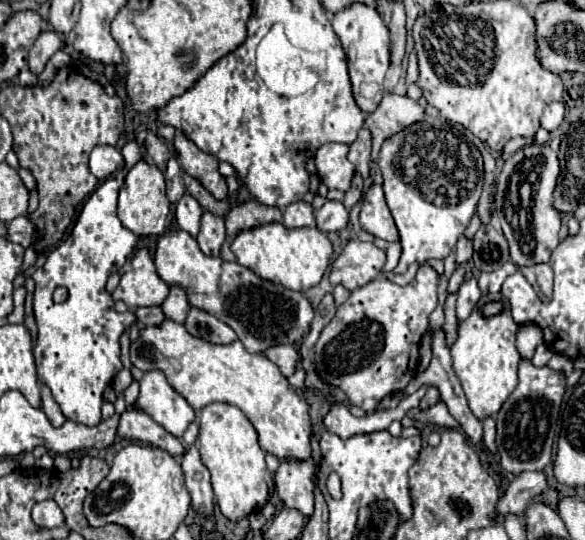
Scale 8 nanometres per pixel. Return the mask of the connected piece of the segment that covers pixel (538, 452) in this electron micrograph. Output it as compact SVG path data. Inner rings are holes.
M531 360L519 362L519 384L497 412L497 452L505 472L521 474L527 470L543 470L551 462L551 448L559 422L559 410L565 394L565 374L549 366L533 366Z

